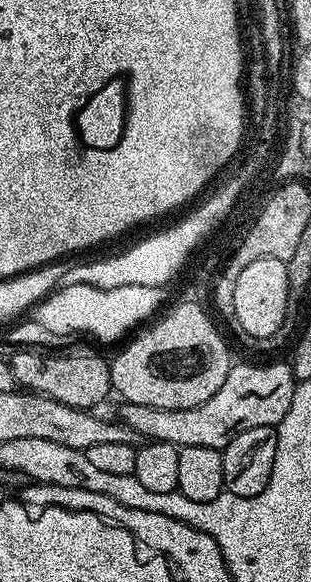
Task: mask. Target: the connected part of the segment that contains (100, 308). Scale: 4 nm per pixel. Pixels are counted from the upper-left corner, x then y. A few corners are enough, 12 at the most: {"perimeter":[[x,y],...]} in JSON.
{"perimeter":[[71,284],[37,304],[53,335],[117,339],[166,306],[164,286]]}

